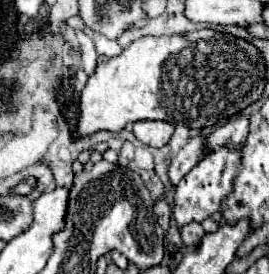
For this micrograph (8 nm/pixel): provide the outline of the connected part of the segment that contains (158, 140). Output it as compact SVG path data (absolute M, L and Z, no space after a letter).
M138 121L132 125L132 133L144 145L164 147L174 133L174 125L166 121Z

